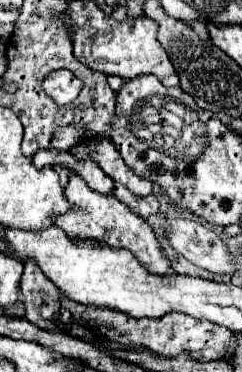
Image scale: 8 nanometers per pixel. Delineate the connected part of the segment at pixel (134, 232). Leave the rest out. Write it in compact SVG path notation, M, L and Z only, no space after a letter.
M72 172L68 186L64 188L64 196L72 204L72 210L68 210L66 214L54 216L52 224L56 228L64 230L70 240L88 240L90 238L98 246L124 248L124 250L130 250L138 258L138 262L152 274L172 272L168 258L162 254L152 228L146 224L146 220L142 220L126 204L122 204L114 194L100 194L100 192L92 190L78 174Z

